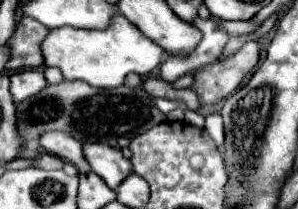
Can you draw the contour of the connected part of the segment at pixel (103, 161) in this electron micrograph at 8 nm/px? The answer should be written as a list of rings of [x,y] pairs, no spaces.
[[[104,142],[84,144],[84,156],[92,172],[96,172],[112,190],[116,190],[120,182],[134,172],[132,162],[124,158],[118,148],[112,148]]]

